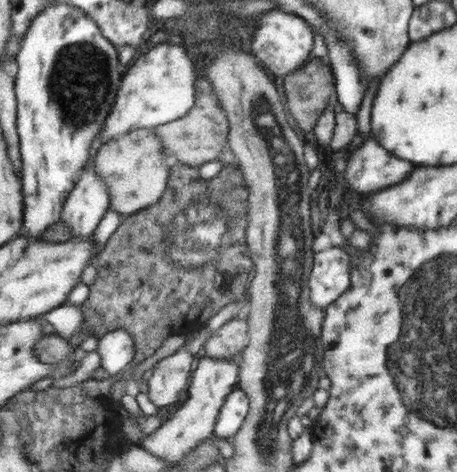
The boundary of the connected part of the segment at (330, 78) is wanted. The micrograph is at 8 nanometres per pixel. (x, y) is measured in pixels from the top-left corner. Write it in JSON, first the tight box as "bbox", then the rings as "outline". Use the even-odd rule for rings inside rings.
{"bbox":[284,58,335,138],"outline":[[[311,58],[303,68],[293,71],[284,77],[284,89],[287,98],[286,106],[293,114],[295,124],[311,138],[312,131],[317,127],[320,117],[327,109],[332,94],[335,93],[335,74],[333,66],[325,64],[319,58]]]}

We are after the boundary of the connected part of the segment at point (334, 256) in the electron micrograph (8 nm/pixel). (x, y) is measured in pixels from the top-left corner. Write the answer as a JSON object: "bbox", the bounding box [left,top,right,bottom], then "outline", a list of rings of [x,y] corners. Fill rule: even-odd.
{"bbox":[310,247,351,310],"outline":[[[329,247],[314,257],[310,274],[312,302],[326,310],[351,284],[351,255],[341,247]]]}

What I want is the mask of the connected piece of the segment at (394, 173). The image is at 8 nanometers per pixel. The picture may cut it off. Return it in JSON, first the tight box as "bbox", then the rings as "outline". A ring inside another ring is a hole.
{"bbox":[344,138,417,192],"outline":[[[366,138],[355,146],[346,160],[344,180],[353,192],[378,191],[409,177],[417,164],[389,156],[374,139]]]}

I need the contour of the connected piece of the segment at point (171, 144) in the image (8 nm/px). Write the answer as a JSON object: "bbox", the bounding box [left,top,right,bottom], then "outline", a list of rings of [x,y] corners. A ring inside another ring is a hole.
{"bbox":[155,78,231,167],"outline":[[[205,78],[198,80],[196,86],[199,87],[199,90],[196,92],[194,108],[184,118],[155,128],[167,158],[172,161],[180,161],[191,167],[199,167],[201,164],[219,159],[223,149],[229,148],[228,138],[229,131],[231,131],[213,86]]]}

